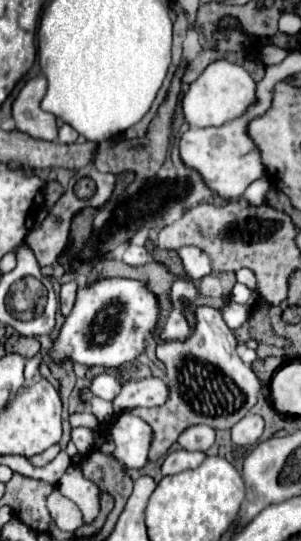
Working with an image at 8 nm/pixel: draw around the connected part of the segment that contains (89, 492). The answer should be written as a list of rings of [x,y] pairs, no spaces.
[[[72,464],[64,476],[58,480],[58,490],[68,496],[84,514],[86,524],[94,522],[100,514],[100,490],[94,482],[86,480],[80,472],[78,464]]]

